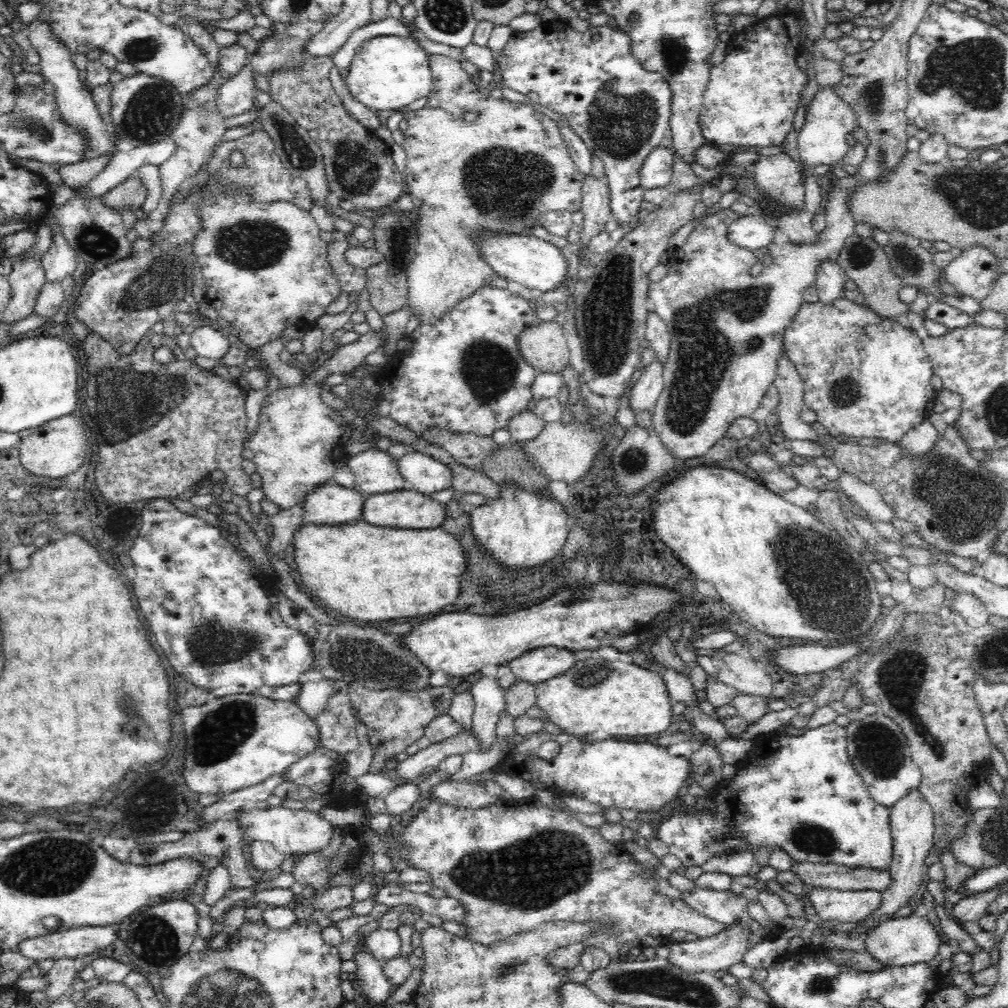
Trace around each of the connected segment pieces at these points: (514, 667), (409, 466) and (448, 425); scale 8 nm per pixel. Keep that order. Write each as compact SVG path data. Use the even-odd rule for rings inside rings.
M543 646L529 650L512 660L508 666L518 680L525 680L537 685L550 680L559 674L564 674L573 668L576 658L572 651L554 646Z
M409 450L406 456L398 461L399 475L406 484L416 492L431 495L450 488L452 472L438 460Z
M484 285L478 288L474 294L470 294L468 298L464 298L462 302L458 302L454 306L454 310L446 312L440 316L440 320L436 324L420 324L409 336L410 340L407 348L403 351L397 351L386 363L380 366L379 375L376 376L381 385L381 398L378 399L378 412L382 417L387 417L396 421L398 425L414 431L417 435L422 436L426 431L433 429L444 429L447 432L469 432L477 434L480 437L492 437L494 432L509 426L510 420L514 419L518 414L529 411L529 403L533 400L532 384L538 374L535 368L532 368L525 358L520 354L518 337L519 334L528 327L540 324L536 311L530 307L528 300L524 299L519 293L511 292L504 288L494 288L490 285Z

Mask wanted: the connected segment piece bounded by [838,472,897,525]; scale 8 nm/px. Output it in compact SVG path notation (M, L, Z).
M841 472L838 482L849 500L860 506L860 513L869 520L895 525L894 509L884 502L882 495L870 484L862 482L856 475Z

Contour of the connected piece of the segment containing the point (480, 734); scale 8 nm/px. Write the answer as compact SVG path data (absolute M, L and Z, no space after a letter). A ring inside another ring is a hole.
M483 675L470 687L469 693L475 700L472 716L472 731L480 739L480 750L489 749L496 740L496 722L505 708L505 692L498 679Z

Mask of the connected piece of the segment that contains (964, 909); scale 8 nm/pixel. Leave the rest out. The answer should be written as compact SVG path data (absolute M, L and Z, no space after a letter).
M992 888L985 892L962 898L948 914L950 919L962 923L979 923L982 915L988 914L988 907L1003 891Z

